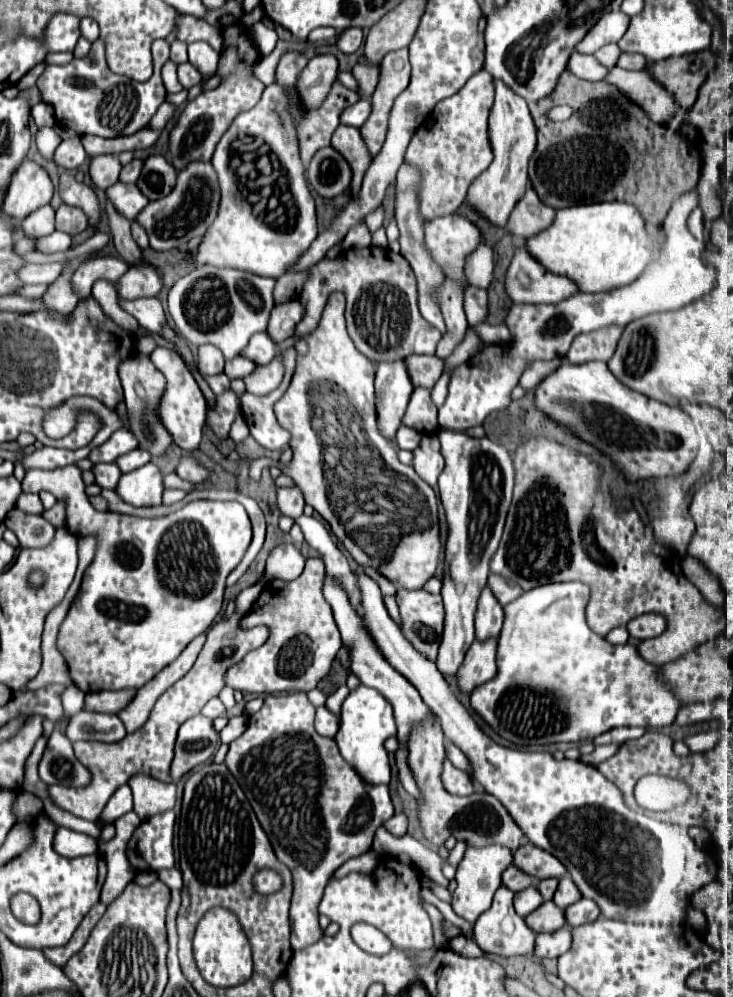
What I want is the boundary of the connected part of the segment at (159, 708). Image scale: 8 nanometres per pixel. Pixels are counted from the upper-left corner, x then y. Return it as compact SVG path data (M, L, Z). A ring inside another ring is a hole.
M233 614L229 620L219 620L217 624L213 624L207 630L207 642L205 642L197 662L189 670L189 674L185 674L185 678L177 680L177 684L173 684L171 688L165 690L165 694L157 700L155 708L151 710L149 720L137 732L127 734L123 740L119 740L115 744L75 742L73 744L75 756L85 768L91 770L93 782L85 788L49 786L51 800L63 810L67 810L79 818L95 822L101 816L101 812L103 812L107 800L113 796L113 792L119 786L127 784L131 776L147 774L161 782L173 782L169 768L171 768L171 760L173 760L173 746L175 746L179 726L187 718L197 716L201 712L201 708L207 704L207 700L219 694L219 690L225 686L223 676L229 666L237 664L247 652L259 648L269 638L267 626L255 626L251 630L241 630L239 620L241 620L241 616Z

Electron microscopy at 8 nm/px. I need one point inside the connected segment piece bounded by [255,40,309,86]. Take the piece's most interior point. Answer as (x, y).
(265, 72)

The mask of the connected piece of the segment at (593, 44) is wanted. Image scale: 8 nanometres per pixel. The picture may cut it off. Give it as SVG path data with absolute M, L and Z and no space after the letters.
M621 10L603 14L597 20L597 24L593 26L593 30L589 30L589 34L577 44L577 52L593 54L595 50L599 50L605 44L619 42L621 36L627 32L627 26L629 26L629 16L623 14Z

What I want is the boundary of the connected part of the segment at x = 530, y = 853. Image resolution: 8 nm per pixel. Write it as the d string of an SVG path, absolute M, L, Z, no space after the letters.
M523 844L513 852L513 866L517 866L521 872L539 880L561 878L567 874L565 866L555 856L551 856L549 852L533 844Z

